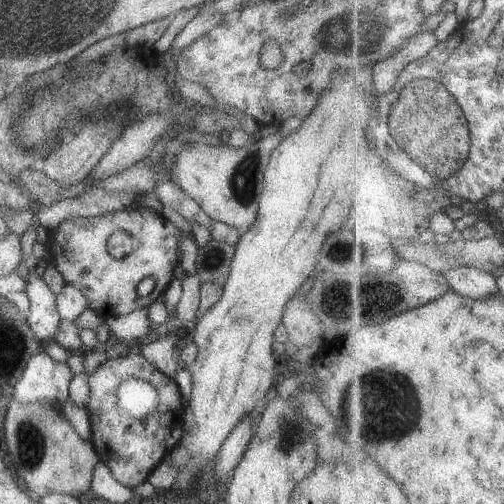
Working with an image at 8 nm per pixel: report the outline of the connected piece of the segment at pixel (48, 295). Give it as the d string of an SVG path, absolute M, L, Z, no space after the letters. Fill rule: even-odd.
M28 272L25 280L30 301L30 310L26 313L28 324L42 344L54 342L61 320L56 296L42 277Z

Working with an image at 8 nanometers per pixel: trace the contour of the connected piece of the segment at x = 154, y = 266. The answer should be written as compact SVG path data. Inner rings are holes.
M138 206L103 213L95 217L68 217L49 231L50 242L54 244L54 264L60 271L66 285L76 286L88 300L88 306L104 316L130 314L139 308L148 307L162 297L174 276L174 269L179 265L178 238L181 223L168 220L164 215L150 208ZM114 232L126 232L134 241L134 252L124 258L114 258L106 244ZM146 276L156 280L155 288L147 296L137 293L138 283Z

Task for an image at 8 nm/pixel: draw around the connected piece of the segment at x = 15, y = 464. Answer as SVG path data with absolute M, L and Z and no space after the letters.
M12 399L5 416L8 458L11 461L15 476L18 476L26 484L26 488L30 490L31 498L39 501L51 493L70 495L90 493L94 469L96 463L101 460L100 456L98 456L91 440L86 441L81 438L74 426L65 418L61 409L56 408L52 403L32 402L31 404L24 404Z

